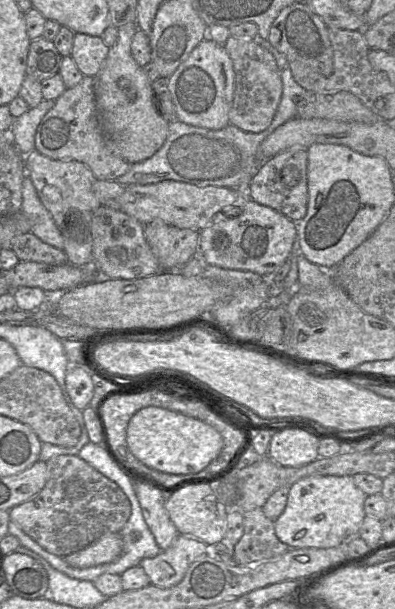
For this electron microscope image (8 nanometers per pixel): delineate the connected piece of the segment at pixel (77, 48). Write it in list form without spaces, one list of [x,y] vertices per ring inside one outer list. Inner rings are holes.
[[[75,33],[71,58],[83,76],[95,77],[106,60],[109,48],[101,37]]]

